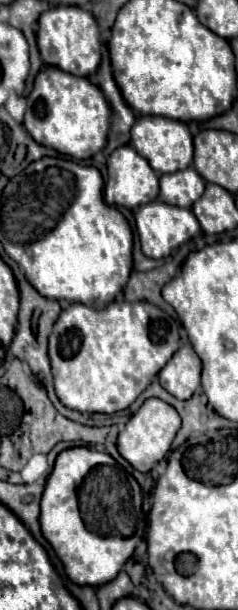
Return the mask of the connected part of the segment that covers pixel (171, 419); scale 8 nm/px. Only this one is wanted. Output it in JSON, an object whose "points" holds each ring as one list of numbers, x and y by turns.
{"points":[[147,398,143,402,143,406,125,424,123,432,119,434,117,450,135,470,149,472,169,452,171,442,173,442,179,426,181,426,181,418,179,418,177,410,173,410,173,406,169,406,161,398]]}

